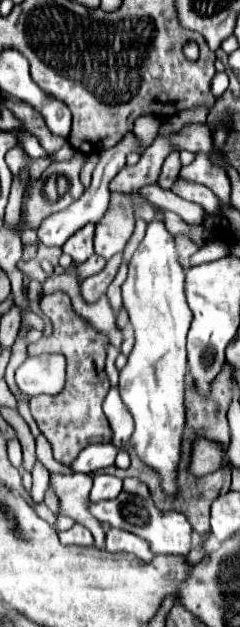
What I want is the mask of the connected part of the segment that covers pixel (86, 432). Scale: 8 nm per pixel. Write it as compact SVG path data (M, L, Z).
M65 292L47 294L41 298L41 310L53 324L53 334L43 336L39 342L29 344L29 354L39 356L47 352L57 352L67 358L67 384L65 390L57 396L35 396L31 398L31 414L53 448L53 458L65 466L71 466L73 458L89 446L97 442L109 442L113 438L113 430L103 414L103 400L109 392L109 380L103 370L109 338L103 332L97 332L87 320L75 314L71 300Z

